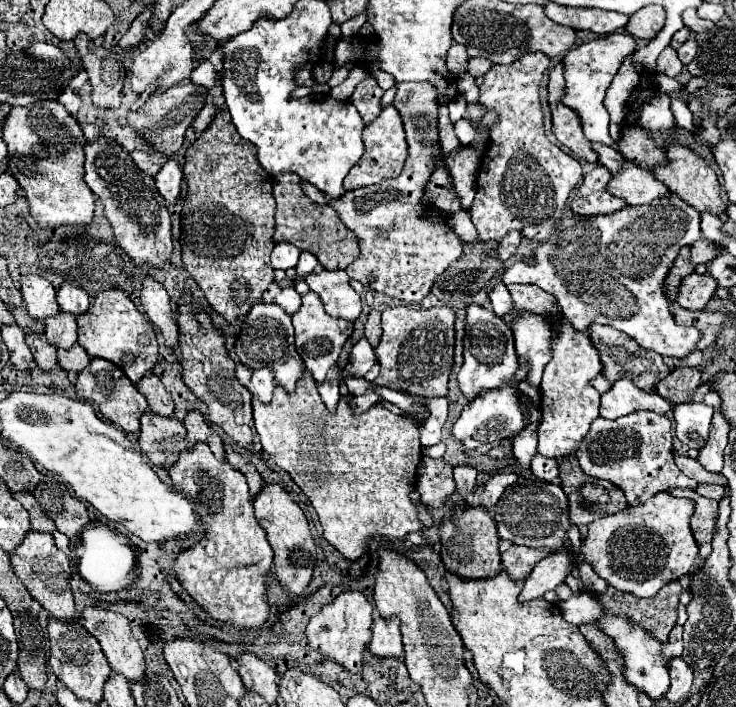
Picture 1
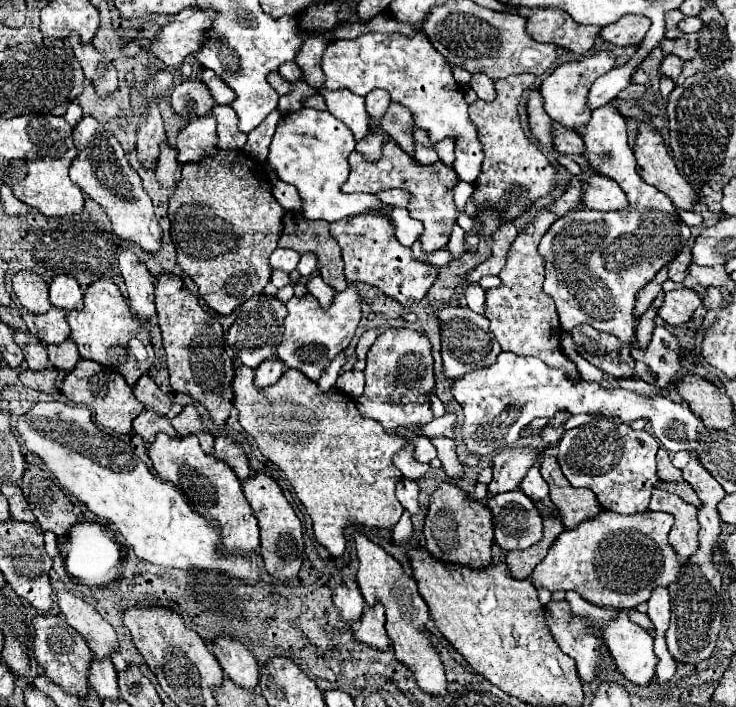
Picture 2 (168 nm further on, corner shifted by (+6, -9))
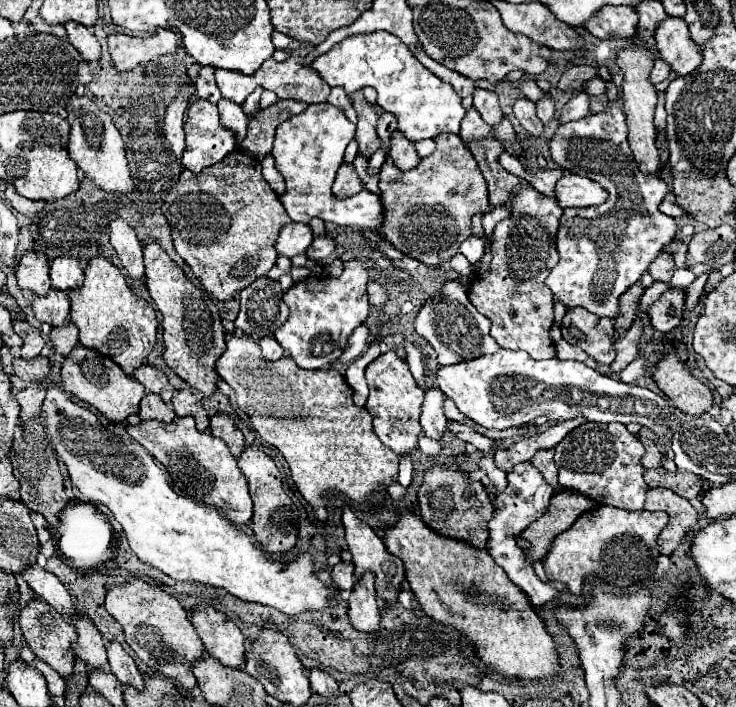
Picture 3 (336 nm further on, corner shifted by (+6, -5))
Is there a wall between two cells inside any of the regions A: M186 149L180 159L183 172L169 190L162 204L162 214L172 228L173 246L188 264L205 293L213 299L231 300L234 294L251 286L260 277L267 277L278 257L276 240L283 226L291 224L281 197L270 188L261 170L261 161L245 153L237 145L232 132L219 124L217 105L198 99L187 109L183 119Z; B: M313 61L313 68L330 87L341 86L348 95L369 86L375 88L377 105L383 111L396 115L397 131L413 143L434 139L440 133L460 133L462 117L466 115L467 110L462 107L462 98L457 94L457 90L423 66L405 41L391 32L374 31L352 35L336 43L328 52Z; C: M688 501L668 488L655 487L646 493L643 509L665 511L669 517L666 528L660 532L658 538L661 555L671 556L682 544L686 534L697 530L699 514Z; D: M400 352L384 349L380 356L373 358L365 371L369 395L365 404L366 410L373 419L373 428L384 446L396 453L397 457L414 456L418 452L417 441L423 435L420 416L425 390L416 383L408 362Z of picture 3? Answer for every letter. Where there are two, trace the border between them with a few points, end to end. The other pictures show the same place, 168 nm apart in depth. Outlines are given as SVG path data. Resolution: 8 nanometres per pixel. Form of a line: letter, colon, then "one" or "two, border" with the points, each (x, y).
A: two, border (237, 146), (222, 159), (207, 165), (198, 173), (187, 168), (183, 169)
B: one
C: one
D: one

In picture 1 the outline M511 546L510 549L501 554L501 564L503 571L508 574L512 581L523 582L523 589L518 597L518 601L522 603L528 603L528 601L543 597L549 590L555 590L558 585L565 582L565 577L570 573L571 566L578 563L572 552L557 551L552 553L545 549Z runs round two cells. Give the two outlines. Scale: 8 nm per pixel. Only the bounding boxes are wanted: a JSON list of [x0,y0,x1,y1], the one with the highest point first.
[[501,545,551,582],[518,552,578,603]]

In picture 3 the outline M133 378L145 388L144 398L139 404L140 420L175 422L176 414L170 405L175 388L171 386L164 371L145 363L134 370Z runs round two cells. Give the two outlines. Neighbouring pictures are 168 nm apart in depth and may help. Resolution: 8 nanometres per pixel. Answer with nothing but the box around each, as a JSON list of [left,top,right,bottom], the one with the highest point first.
[[133,363,175,403],[138,393,176,422]]

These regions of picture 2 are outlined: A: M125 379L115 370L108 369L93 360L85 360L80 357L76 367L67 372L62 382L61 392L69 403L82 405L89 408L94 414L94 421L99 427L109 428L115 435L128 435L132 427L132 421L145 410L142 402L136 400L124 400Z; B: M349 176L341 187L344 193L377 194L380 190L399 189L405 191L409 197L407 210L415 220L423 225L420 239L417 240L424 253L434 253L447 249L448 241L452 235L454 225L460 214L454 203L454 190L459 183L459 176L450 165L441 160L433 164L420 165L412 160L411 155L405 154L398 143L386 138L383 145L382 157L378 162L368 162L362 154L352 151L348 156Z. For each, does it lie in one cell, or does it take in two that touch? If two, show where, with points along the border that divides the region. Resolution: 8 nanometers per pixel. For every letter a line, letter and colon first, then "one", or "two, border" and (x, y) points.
A: one
B: one

